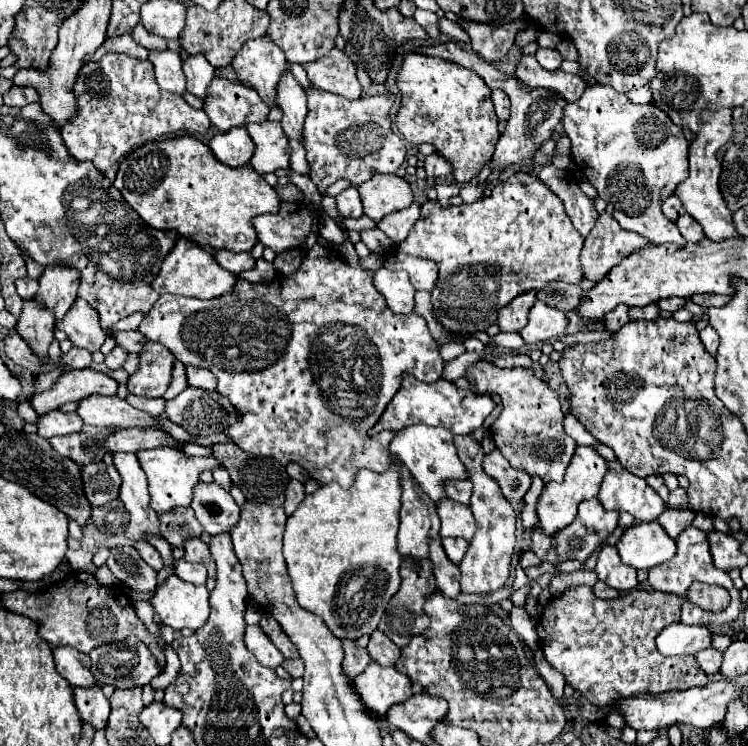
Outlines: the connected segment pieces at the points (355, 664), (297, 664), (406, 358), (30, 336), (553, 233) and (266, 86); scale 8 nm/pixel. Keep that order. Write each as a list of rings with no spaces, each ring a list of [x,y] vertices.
[[[343,644],[345,650],[345,658],[343,658],[343,672],[347,672],[347,678],[351,680],[351,686],[355,688],[355,676],[359,672],[365,672],[365,668],[369,664],[373,664],[373,660],[367,656],[367,648],[361,648],[359,644]]]
[[[295,658],[295,660],[285,660],[283,668],[293,676],[293,678],[301,678],[303,676],[303,660]]]
[[[315,244],[311,250],[307,250],[301,268],[293,274],[293,276],[281,276],[279,280],[275,280],[271,286],[267,286],[267,290],[263,292],[263,288],[259,284],[251,284],[247,280],[237,282],[235,292],[223,294],[215,300],[197,300],[197,298],[187,298],[187,296],[171,296],[171,294],[163,294],[157,302],[155,308],[143,318],[139,332],[143,332],[149,340],[159,342],[163,346],[167,346],[177,360],[181,360],[183,364],[195,364],[197,368],[207,368],[217,376],[217,392],[227,396],[231,400],[231,404],[243,414],[241,420],[233,426],[229,426],[225,430],[227,436],[231,436],[231,440],[257,456],[269,456],[275,458],[277,462],[281,462],[283,466],[287,462],[297,462],[299,466],[303,466],[311,478],[315,478],[319,484],[329,484],[329,482],[339,482],[343,488],[349,488],[353,484],[353,478],[357,474],[357,470],[361,468],[369,468],[375,472],[383,472],[389,468],[391,464],[391,456],[389,456],[389,444],[395,436],[395,432],[391,430],[383,430],[377,436],[369,436],[369,430],[379,422],[379,416],[385,412],[387,404],[391,402],[391,398],[395,396],[395,392],[401,388],[401,380],[405,372],[413,375],[417,380],[423,382],[435,382],[441,378],[443,374],[443,358],[439,354],[439,344],[433,340],[425,318],[417,316],[417,314],[395,314],[387,308],[383,296],[379,296],[379,292],[373,286],[373,278],[363,270],[363,268],[351,268],[347,262],[337,258],[337,252],[331,252],[319,244]]]
[[[27,300],[23,304],[23,312],[17,322],[17,332],[25,338],[25,342],[33,348],[33,352],[39,354],[41,358],[47,356],[47,348],[53,340],[53,330],[55,330],[53,312],[45,310],[33,300]]]
[[[517,172],[505,182],[499,182],[489,196],[473,204],[459,204],[443,208],[437,200],[427,200],[421,206],[421,220],[415,222],[409,236],[399,244],[399,250],[409,256],[431,258],[439,266],[439,280],[431,292],[431,302],[437,312],[437,320],[457,334],[487,330],[497,322],[497,314],[515,296],[529,290],[541,290],[549,282],[561,280],[567,284],[581,284],[583,270],[579,254],[583,248],[583,236],[575,232],[563,202],[551,188],[547,188],[537,176]]]
[[[269,36],[249,40],[233,60],[233,70],[243,86],[253,88],[267,106],[277,106],[277,86],[287,68],[283,50],[279,50]]]

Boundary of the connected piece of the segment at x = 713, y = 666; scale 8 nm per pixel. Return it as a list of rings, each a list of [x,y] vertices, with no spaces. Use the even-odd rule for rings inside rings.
[[[707,648],[695,654],[699,666],[705,670],[705,674],[715,674],[719,672],[721,664],[723,664],[723,652],[717,648]]]

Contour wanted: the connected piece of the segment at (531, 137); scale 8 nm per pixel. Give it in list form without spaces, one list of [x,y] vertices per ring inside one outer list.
[[[455,42],[419,48],[417,52],[451,60],[451,62],[455,62],[455,64],[459,64],[459,66],[463,66],[463,68],[469,68],[469,70],[473,70],[475,74],[479,74],[491,90],[495,90],[495,88],[503,90],[503,92],[509,96],[509,100],[511,100],[511,118],[509,118],[509,122],[507,122],[507,126],[505,126],[505,132],[501,134],[501,138],[499,138],[499,142],[497,142],[497,146],[495,146],[493,160],[495,160],[499,166],[507,166],[507,164],[525,164],[525,166],[531,166],[533,154],[537,152],[539,144],[551,138],[555,126],[557,126],[559,120],[563,118],[563,110],[565,110],[567,102],[565,102],[561,96],[555,96],[555,92],[551,92],[549,88],[529,88],[529,86],[523,84],[521,80],[503,74],[503,72],[497,70],[493,64],[485,62],[483,58],[479,58],[473,50],[461,48],[461,46],[455,44]]]

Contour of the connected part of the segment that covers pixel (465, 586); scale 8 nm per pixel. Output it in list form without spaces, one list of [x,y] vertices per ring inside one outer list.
[[[455,436],[453,440],[455,440],[461,462],[469,470],[469,480],[473,482],[471,512],[477,520],[477,532],[475,532],[473,540],[469,542],[469,550],[467,550],[463,562],[459,564],[459,568],[461,568],[461,592],[485,596],[489,592],[501,590],[505,586],[509,574],[511,574],[511,558],[513,558],[513,550],[515,550],[515,520],[517,520],[517,516],[515,516],[515,510],[511,508],[511,504],[503,498],[495,480],[491,480],[483,472],[483,468],[481,468],[483,450],[481,450],[481,446],[471,436]]]

